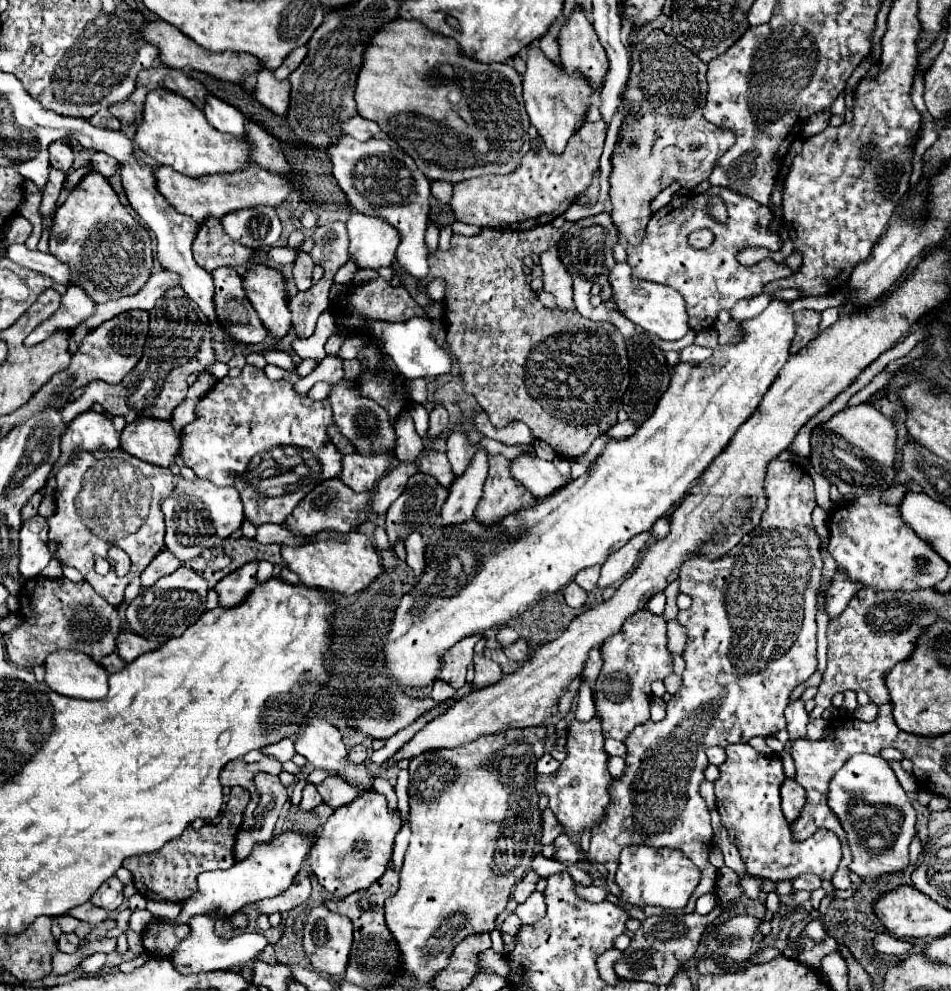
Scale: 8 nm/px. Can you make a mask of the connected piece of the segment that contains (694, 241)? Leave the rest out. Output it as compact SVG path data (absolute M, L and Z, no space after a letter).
M709 229L693 232L688 237L689 244L697 250L706 249L713 242L714 235Z

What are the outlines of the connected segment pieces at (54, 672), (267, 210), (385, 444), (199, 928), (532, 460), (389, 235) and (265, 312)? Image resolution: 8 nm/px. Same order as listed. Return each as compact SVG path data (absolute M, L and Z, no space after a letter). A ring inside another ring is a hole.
M55 651L45 659L45 683L51 691L75 699L103 699L107 695L107 671L79 651Z
M257 205L223 215L227 235L251 249L269 249L281 237L281 221L273 207Z
M343 379L339 381L337 385L333 385L333 391L329 395L329 401L331 401L331 407L333 407L333 417L335 417L335 423L339 425L341 433L351 441L355 443L357 451L363 453L363 455L369 455L369 453L381 453L381 451L391 451L395 447L395 431L391 427L391 421L389 421L389 415L387 411L383 411L383 407L379 407L375 401L371 399L365 399L361 397L357 391L355 391L355 383Z
M195 915L189 927L191 927L191 933L187 935L187 939L183 939L183 943L179 943L179 947L175 947L175 951L169 955L175 971L179 971L181 975L225 971L237 963L247 967L255 961L255 955L261 953L267 945L267 939L261 933L241 933L237 937L223 939L217 933L213 933L213 919L207 919L207 915Z
M529 455L515 459L511 471L513 477L519 483L523 483L537 499L553 495L555 491L559 491L561 485L567 485L571 481L571 477L559 475L559 471L551 461L543 461L539 457L529 457Z
M353 213L347 221L347 231L351 241L349 253L357 259L361 269L391 265L399 245L399 233L389 227L389 223L363 213Z
M249 265L243 277L245 295L255 307L259 319L265 323L275 341L283 339L291 329L291 313L285 299L285 279L279 271L267 265Z

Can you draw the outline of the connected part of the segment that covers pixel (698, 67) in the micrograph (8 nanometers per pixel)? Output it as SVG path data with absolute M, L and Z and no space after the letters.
M655 29L647 41L633 47L633 67L629 85L625 89L625 101L627 109L631 109L633 103L637 103L643 111L643 117L639 121L631 121L629 115L625 115L625 127L623 127L623 139L615 147L613 155L613 171L611 171L611 219L623 239L627 239L631 245L639 245L643 241L647 223L651 219L651 201L661 193L665 187L673 183L683 183L685 187L695 187L701 181L707 181L717 159L735 143L735 135L731 131L723 131L715 125L711 125L703 117L703 101L707 95L707 65L699 61L699 57L693 51L687 51L679 41L665 35L663 31Z

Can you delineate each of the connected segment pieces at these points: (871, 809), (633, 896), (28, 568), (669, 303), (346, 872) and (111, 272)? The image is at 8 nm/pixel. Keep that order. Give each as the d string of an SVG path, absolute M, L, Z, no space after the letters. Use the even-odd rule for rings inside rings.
M853 755L831 777L827 805L841 821L853 853L851 871L873 881L883 873L895 873L909 865L909 843L915 835L915 809L883 757Z
M633 845L633 847L621 851L617 883L623 889L623 893L619 897L623 903L633 903L641 909L645 905L681 909L687 905L691 893L699 885L699 869L681 851L667 849L667 847L653 849L647 845Z
M35 515L27 519L19 531L19 573L25 579L33 579L47 567L49 561L47 521Z
M626 261L616 262L609 272L611 289L613 289L611 299L615 301L617 309L629 321L633 321L637 327L645 329L647 333L657 335L663 341L677 341L677 339L681 339L689 331L689 323L687 323L685 303L683 303L683 297L679 295L679 291L675 291L675 289L667 287L667 285L641 281L641 279L633 279L631 275L624 275L631 273L631 268Z
M367 791L355 801L333 811L309 851L309 865L319 883L339 899L373 885L391 861L395 835L403 827L399 809L389 809L387 799L377 791Z
M89 173L81 179L81 183L69 193L67 201L55 211L53 227L49 233L49 253L59 261L67 263L71 269L71 285L83 287L91 301L105 303L109 299L119 299L125 295L135 295L151 275L153 257L151 257L151 237L145 227L135 221L129 211L121 205L117 193L109 185L109 181L99 173Z

